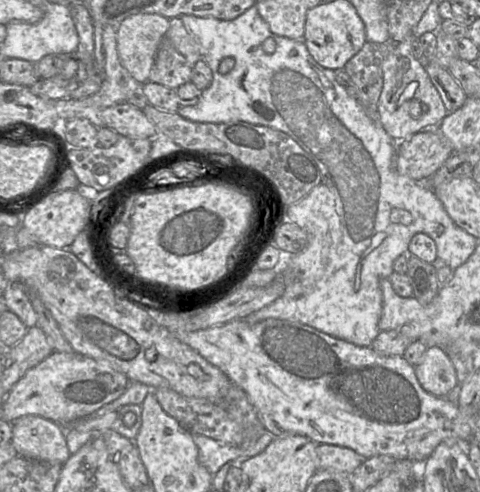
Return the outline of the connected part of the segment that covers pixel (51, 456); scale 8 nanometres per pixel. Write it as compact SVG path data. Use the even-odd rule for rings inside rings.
M36 415L21 417L11 424L11 443L18 455L61 465L71 456L62 425Z

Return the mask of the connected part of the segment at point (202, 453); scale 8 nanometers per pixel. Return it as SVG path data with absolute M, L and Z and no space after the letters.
M268 431L264 432L258 440L239 445L225 444L199 434L192 434L192 437L198 448L200 463L212 475L226 463L238 463L260 454L275 439Z

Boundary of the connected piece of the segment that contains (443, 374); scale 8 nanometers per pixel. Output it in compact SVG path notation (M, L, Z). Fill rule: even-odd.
M439 346L427 347L423 359L415 366L415 374L422 388L436 397L446 397L457 385L455 368Z

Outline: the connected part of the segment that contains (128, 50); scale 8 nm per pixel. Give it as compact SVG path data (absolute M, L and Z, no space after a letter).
M135 14L116 26L120 62L140 84L149 81L155 55L169 28L169 21L159 14Z

